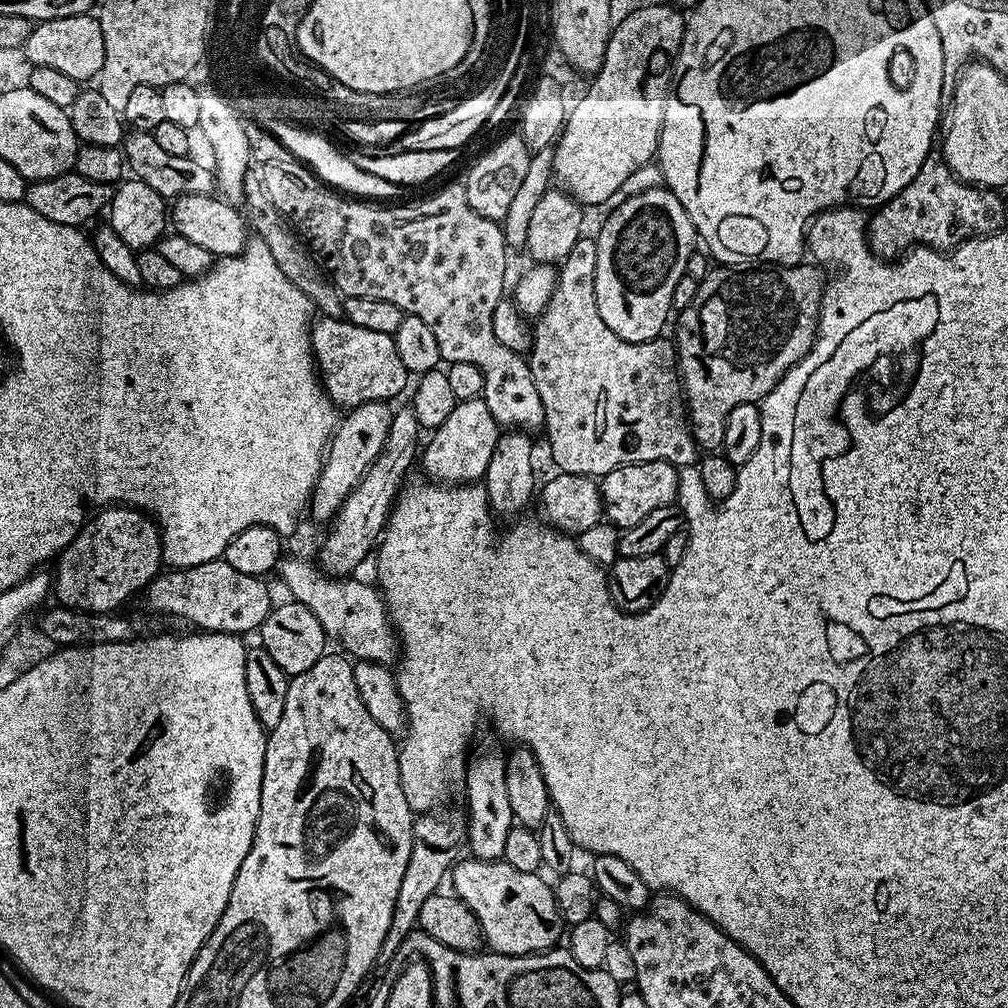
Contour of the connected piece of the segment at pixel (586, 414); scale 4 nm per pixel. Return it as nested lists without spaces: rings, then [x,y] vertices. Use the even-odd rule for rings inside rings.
[[[581,238],[564,260],[558,264],[558,275],[556,277],[556,289],[550,298],[548,305],[540,313],[534,324],[532,334],[532,346],[530,355],[527,357],[528,365],[534,378],[534,386],[538,386],[538,398],[542,398],[542,410],[544,411],[543,431],[548,432],[548,448],[552,451],[552,460],[557,465],[559,471],[569,472],[570,474],[582,474],[593,478],[603,478],[610,474],[610,470],[618,470],[622,466],[631,464],[641,464],[642,462],[654,462],[655,460],[665,460],[677,466],[683,464],[697,463],[698,449],[696,440],[692,436],[692,430],[688,423],[686,411],[686,401],[682,391],[680,373],[678,371],[678,361],[676,358],[676,346],[671,339],[657,338],[646,342],[626,342],[620,340],[606,322],[602,322],[602,314],[598,314],[596,305],[596,295],[590,286],[590,257],[596,251],[596,241],[592,238]]]

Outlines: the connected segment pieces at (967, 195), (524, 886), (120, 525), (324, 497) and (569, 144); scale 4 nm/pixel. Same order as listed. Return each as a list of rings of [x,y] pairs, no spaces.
[[[930,154],[926,158],[926,162],[922,162],[918,174],[914,174],[912,181],[894,199],[879,205],[867,217],[868,247],[878,258],[896,258],[909,251],[913,246],[951,250],[957,248],[959,244],[963,244],[965,240],[971,240],[974,236],[988,236],[991,232],[999,232],[1005,227],[1004,200],[1000,196],[1003,195],[991,188],[965,184],[948,169],[943,155]]]
[[[461,859],[451,869],[451,891],[477,916],[481,926],[483,943],[491,951],[500,952],[504,956],[530,956],[533,952],[547,952],[555,949],[557,947],[556,939],[560,936],[560,928],[562,929],[562,917],[553,885],[547,884],[540,872],[514,870],[514,866],[507,864],[504,859],[467,859],[464,861]]]
[[[102,508],[81,527],[69,544],[64,545],[55,564],[54,600],[56,596],[57,605],[75,608],[77,612],[115,613],[123,609],[120,607],[135,592],[136,595],[143,593],[144,587],[160,575],[160,530],[155,520],[138,508]]]
[[[383,400],[366,402],[347,413],[348,416],[336,425],[336,432],[328,441],[324,454],[324,465],[312,492],[310,513],[316,520],[331,521],[343,504],[343,500],[350,495],[355,486],[364,476],[369,466],[378,458],[379,452],[386,442],[387,432],[393,416],[393,409]]]
[[[648,4],[645,8],[636,8],[621,24],[619,21],[613,27],[604,61],[591,77],[592,85],[588,93],[576,105],[573,103],[567,113],[563,131],[554,144],[554,180],[581,205],[606,203],[639,168],[646,167],[651,160],[653,163],[657,155],[666,102],[674,83],[674,65],[682,46],[686,23],[685,13],[668,4]]]

